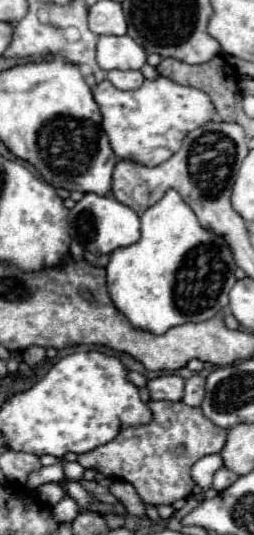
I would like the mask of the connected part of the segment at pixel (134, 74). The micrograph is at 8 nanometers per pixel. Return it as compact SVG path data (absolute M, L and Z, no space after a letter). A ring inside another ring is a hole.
M110 70L108 72L108 80L116 88L120 88L120 90L136 90L136 88L142 86L144 76L138 70L126 70L126 72L122 72L122 70Z

